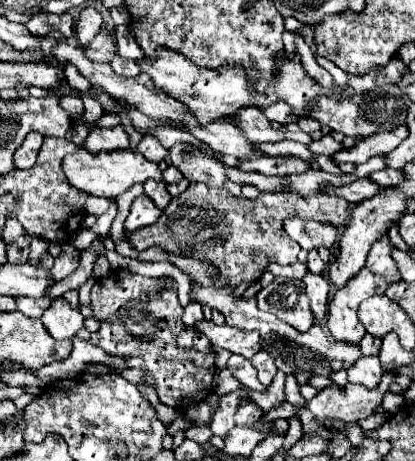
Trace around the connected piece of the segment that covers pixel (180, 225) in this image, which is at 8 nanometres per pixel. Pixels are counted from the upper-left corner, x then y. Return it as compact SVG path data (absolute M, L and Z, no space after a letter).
M193 182L183 194L171 198L169 206L153 226L139 228L139 232L129 234L129 238L139 252L151 246L163 246L171 254L191 256L213 264L217 266L221 280L239 286L241 282L257 282L271 262L293 264L297 260L299 244L287 240L287 234L283 232L283 220L287 216L323 220L339 228L349 216L349 206L337 196L301 196L285 188L261 192L255 200L247 200L243 196L235 198L227 188L209 188Z

